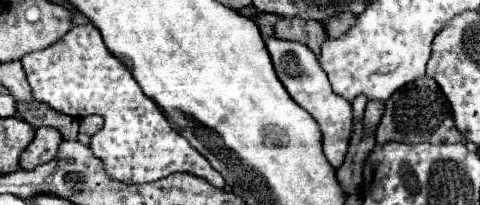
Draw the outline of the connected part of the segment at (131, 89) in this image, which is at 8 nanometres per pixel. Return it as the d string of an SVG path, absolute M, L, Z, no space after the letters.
M93 24L73 26L57 44L45 48L41 52L25 54L21 58L21 62L23 62L25 74L27 74L29 86L33 90L33 96L37 100L47 102L53 110L59 110L67 116L85 118L89 114L99 114L105 118L103 130L99 130L97 134L91 136L89 148L95 154L95 158L99 158L103 162L103 168L105 168L109 178L125 182L125 184L147 184L147 182L161 180L161 178L175 174L175 172L189 172L189 174L203 178L219 188L225 186L223 176L181 134L177 134L171 128L171 124L167 122L163 112L143 94L143 90L135 82L131 70L127 66L123 66L123 62L119 62L107 50L99 30Z

